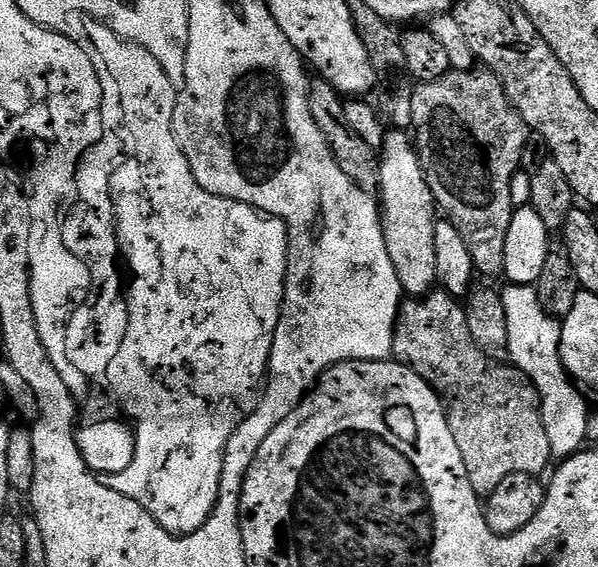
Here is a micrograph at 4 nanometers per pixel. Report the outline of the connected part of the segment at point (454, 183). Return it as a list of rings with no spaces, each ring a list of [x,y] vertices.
[[[455,70],[447,72],[442,78],[438,78],[429,84],[420,84],[412,93],[412,126],[411,131],[414,133],[414,143],[420,151],[420,162],[424,166],[425,173],[428,177],[428,185],[436,198],[436,203],[441,209],[449,208],[450,219],[454,226],[458,226],[458,230],[462,234],[462,238],[466,242],[466,246],[470,250],[470,258],[474,262],[477,273],[484,276],[504,276],[504,267],[506,266],[506,234],[510,230],[510,222],[514,205],[511,200],[511,179],[514,178],[516,172],[521,171],[522,164],[520,159],[524,156],[524,147],[528,144],[528,136],[530,137],[530,129],[528,123],[525,122],[516,107],[512,104],[512,99],[508,97],[504,84],[500,77],[491,70],[469,70],[467,72],[457,72]]]

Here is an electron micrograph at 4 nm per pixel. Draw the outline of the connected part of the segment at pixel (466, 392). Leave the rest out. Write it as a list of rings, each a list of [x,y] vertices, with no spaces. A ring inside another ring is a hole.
[[[433,290],[424,296],[405,299],[396,315],[392,354],[399,363],[414,369],[441,397],[450,401],[452,432],[467,462],[468,477],[480,497],[487,498],[498,482],[502,482],[502,478],[510,478],[510,474],[521,472],[534,476],[543,473],[548,463],[553,463],[548,427],[540,415],[535,391],[515,367],[491,360],[477,346],[470,332],[465,305],[457,297],[443,290]]]

